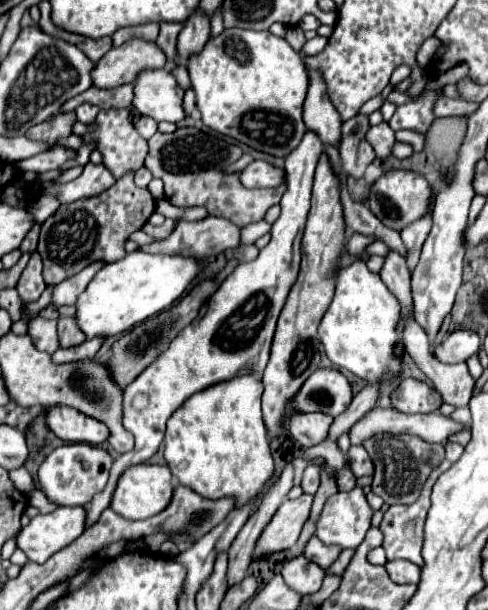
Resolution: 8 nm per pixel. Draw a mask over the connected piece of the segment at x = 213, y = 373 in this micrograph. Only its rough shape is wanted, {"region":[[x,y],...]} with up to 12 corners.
{"region":[[322,140],[286,156],[272,238],[122,394],[136,448],[86,504],[94,524],[166,420],[240,370],[260,376],[300,268]]}

